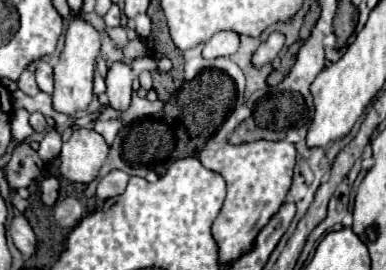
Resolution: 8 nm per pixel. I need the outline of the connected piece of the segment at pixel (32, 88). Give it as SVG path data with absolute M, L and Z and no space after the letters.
M25 70L25 72L19 76L17 86L19 86L19 90L25 92L27 96L35 96L35 94L39 92L37 82L35 82L35 76L33 76L33 72L29 72L29 70Z

